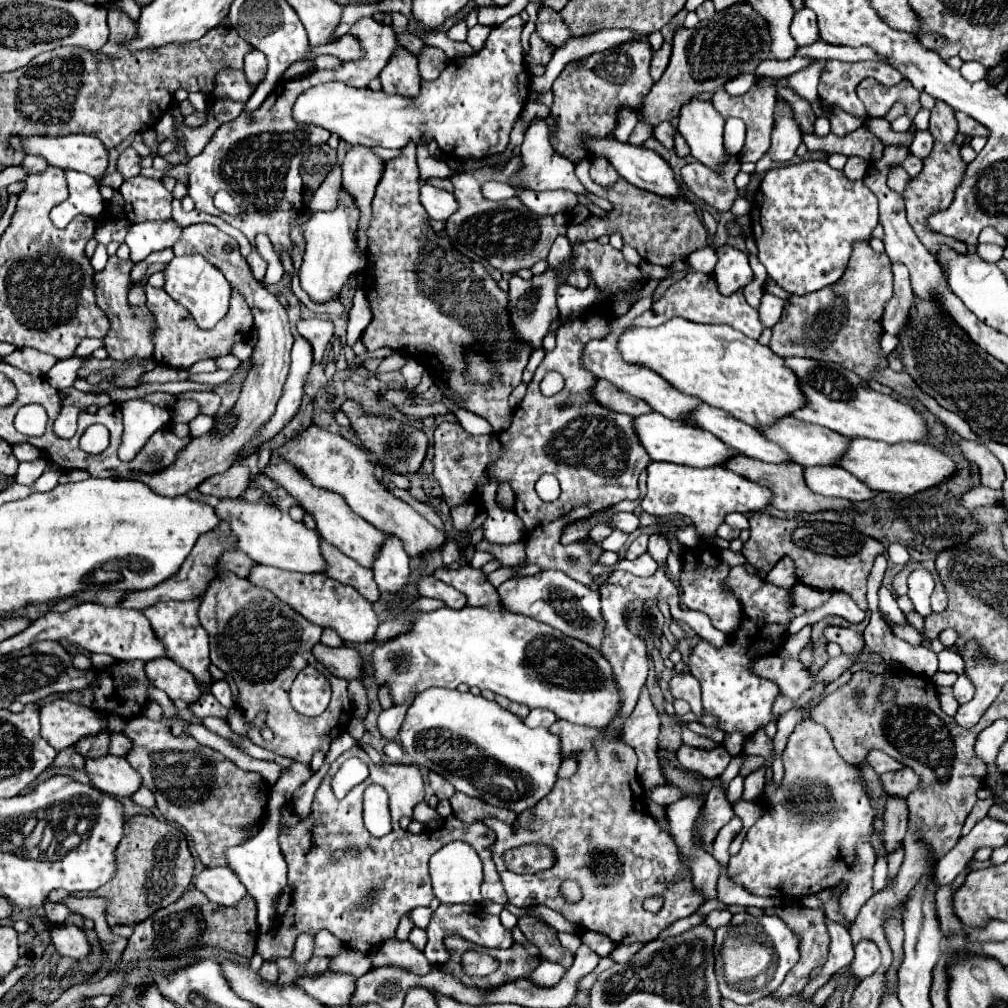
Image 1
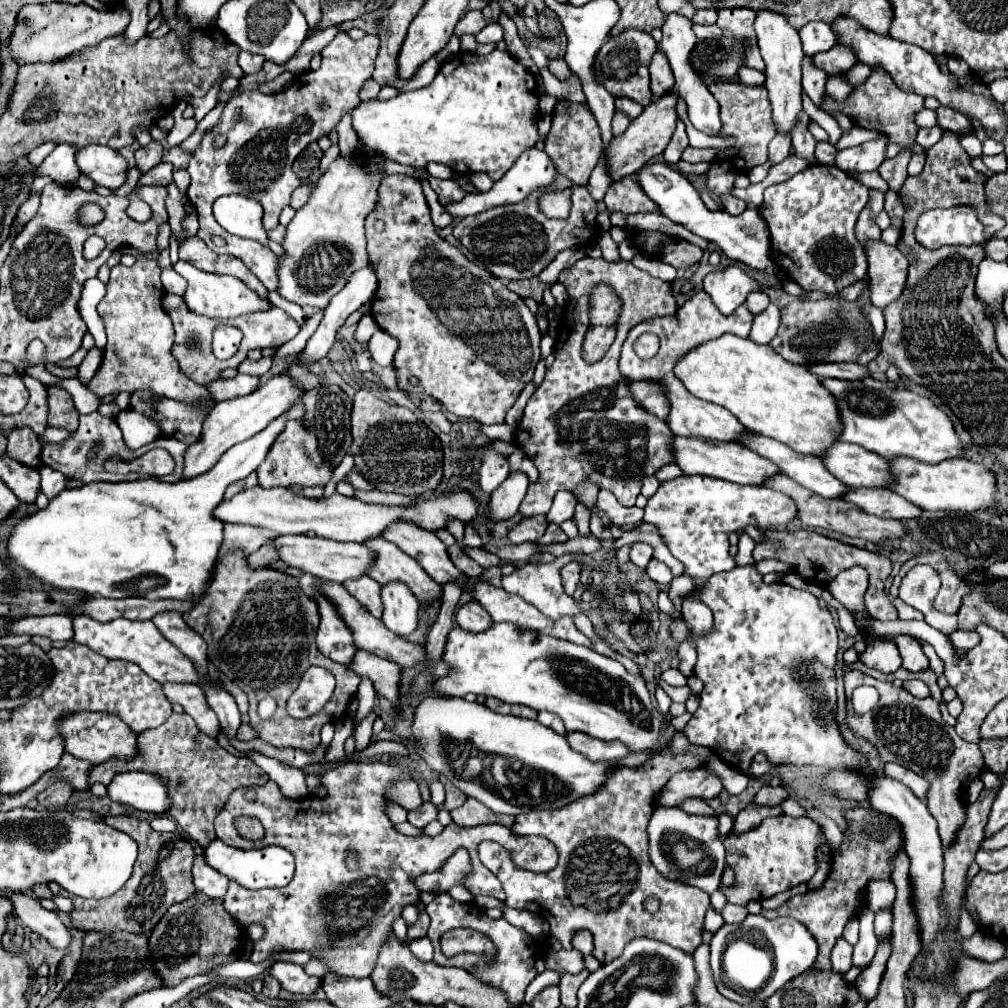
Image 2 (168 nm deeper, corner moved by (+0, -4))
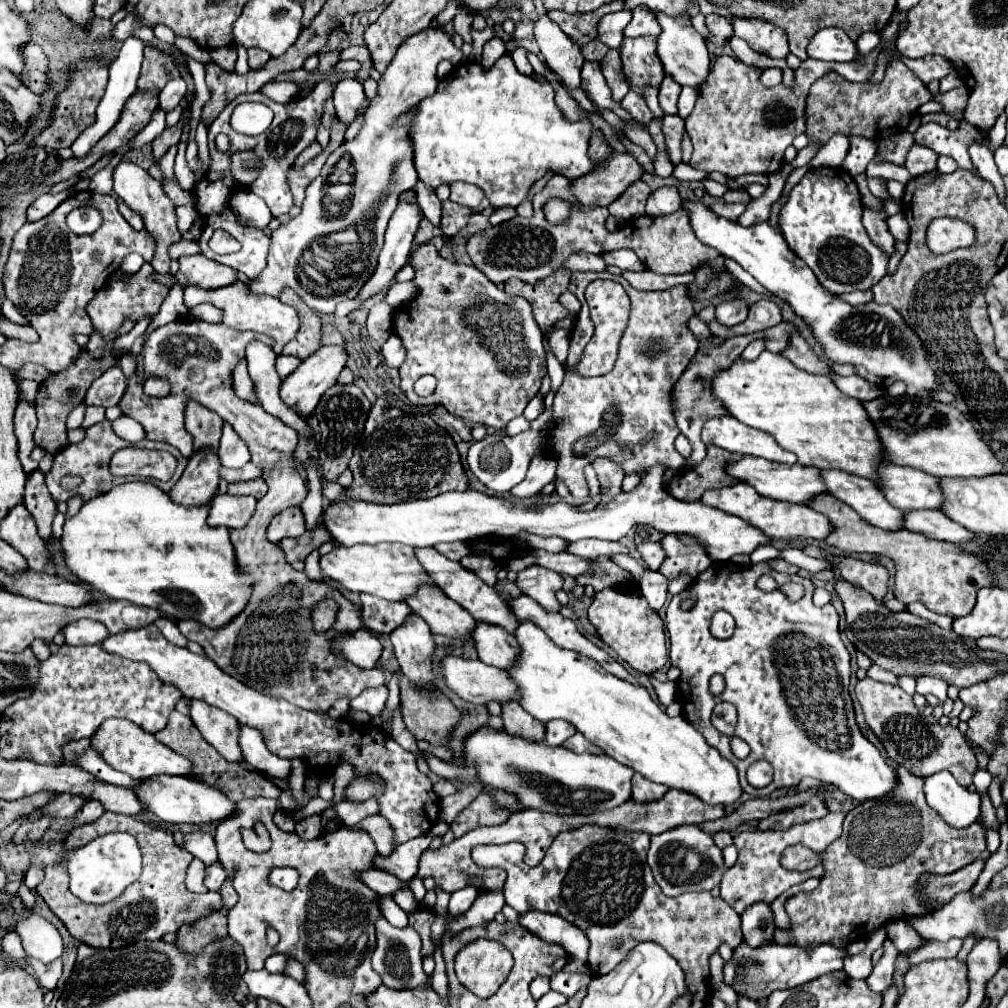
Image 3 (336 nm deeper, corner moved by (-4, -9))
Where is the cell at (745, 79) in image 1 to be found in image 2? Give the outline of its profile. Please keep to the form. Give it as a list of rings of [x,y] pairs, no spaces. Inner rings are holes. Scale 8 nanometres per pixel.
[[[744,66],[740,72],[738,72],[738,78],[740,82],[744,82],[746,86],[758,86],[758,84],[764,84],[764,74],[754,70],[754,68],[748,68]]]

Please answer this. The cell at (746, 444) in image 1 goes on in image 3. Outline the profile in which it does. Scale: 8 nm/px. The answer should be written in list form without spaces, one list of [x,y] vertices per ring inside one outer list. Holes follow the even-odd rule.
[[[822,471],[824,483],[828,491],[840,499],[842,503],[850,505],[864,521],[884,529],[884,531],[898,531],[904,529],[904,511],[892,507],[882,489],[864,477],[846,473],[846,471]]]

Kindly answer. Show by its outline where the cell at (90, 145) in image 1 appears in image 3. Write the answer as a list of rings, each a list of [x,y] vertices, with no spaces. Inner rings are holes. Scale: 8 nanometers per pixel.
[[[122,161],[116,169],[114,169],[114,191],[124,199],[124,203],[138,211],[142,215],[142,221],[144,221],[144,229],[154,237],[156,241],[156,253],[154,253],[154,259],[150,261],[150,265],[158,271],[158,273],[168,273],[170,269],[170,255],[168,255],[168,247],[172,243],[178,243],[182,241],[182,233],[178,231],[178,219],[176,219],[176,205],[168,199],[164,187],[162,187],[162,181],[156,181],[146,169],[134,165],[134,163],[128,163],[128,161]]]

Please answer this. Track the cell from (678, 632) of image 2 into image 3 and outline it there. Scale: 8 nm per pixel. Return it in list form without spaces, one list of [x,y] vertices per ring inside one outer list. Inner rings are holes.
[[[712,563],[706,571],[702,571],[696,581],[684,589],[682,593],[674,595],[668,609],[666,609],[666,629],[670,633],[670,663],[680,669],[678,679],[678,701],[682,703],[682,715],[704,735],[704,739],[720,751],[722,757],[732,761],[740,775],[742,789],[752,797],[766,797],[780,787],[796,787],[804,777],[814,777],[824,783],[836,785],[848,797],[866,801],[888,795],[896,787],[896,771],[886,763],[880,751],[862,735],[856,719],[854,719],[854,705],[848,693],[850,687],[850,653],[846,651],[840,629],[838,629],[838,613],[832,603],[824,607],[816,607],[812,603],[814,583],[800,575],[788,575],[774,571],[768,563],[756,565],[736,565],[728,563]],[[768,573],[778,585],[796,581],[806,587],[806,595],[792,603],[780,589],[770,593],[758,589],[756,581],[760,575]],[[694,597],[696,607],[690,611],[680,609],[680,601]],[[716,611],[728,611],[736,621],[736,631],[730,639],[716,639],[710,633],[710,619]],[[720,673],[726,681],[726,687],[720,695],[712,695],[708,691],[708,681],[712,675]],[[728,701],[738,711],[736,735],[742,737],[750,745],[750,755],[746,759],[736,759],[730,751],[728,735],[722,735],[718,729],[712,727],[710,715],[714,705]],[[754,761],[768,761],[774,767],[774,781],[768,787],[756,789],[746,781],[746,769]]]

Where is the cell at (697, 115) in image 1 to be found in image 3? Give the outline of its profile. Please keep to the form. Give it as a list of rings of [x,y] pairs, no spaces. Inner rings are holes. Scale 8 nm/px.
[[[656,13],[656,17],[658,17],[658,23],[662,27],[662,33],[656,39],[656,43],[658,43],[656,51],[658,51],[658,57],[664,65],[666,75],[670,75],[680,85],[688,85],[688,87],[694,87],[694,89],[702,87],[702,83],[708,75],[708,67],[710,67],[706,39],[692,27],[688,15],[670,17],[666,13]]]

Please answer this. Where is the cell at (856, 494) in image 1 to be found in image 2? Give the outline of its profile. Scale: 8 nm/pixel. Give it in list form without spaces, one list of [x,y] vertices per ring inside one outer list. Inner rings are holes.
[[[848,488],[848,494],[844,494],[846,502],[852,502],[860,506],[864,512],[880,516],[880,518],[894,518],[894,520],[906,520],[906,518],[918,518],[922,510],[918,506],[912,506],[902,496],[890,492],[890,490],[868,490],[868,488]]]

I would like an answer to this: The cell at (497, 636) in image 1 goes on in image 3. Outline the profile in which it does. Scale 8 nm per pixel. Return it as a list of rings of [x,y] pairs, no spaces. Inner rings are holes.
[[[522,621],[516,629],[516,639],[522,647],[522,655],[518,657],[518,665],[508,673],[520,687],[520,705],[542,723],[552,719],[564,719],[572,723],[590,743],[598,745],[606,755],[614,757],[622,765],[632,767],[642,773],[646,779],[666,785],[668,789],[680,789],[696,795],[708,805],[734,805],[742,797],[742,787],[738,783],[736,767],[724,759],[714,747],[706,743],[706,739],[696,731],[684,717],[668,717],[648,695],[644,687],[636,687],[624,679],[614,677],[604,671],[592,659],[578,655],[574,651],[560,649],[554,645],[548,635],[536,627],[532,621]]]

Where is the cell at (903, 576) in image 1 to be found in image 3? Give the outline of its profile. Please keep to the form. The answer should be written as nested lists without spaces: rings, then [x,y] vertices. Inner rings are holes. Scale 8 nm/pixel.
[[[832,495],[816,497],[810,507],[824,513],[834,523],[834,531],[826,539],[828,545],[838,547],[842,551],[866,551],[866,553],[886,555],[894,561],[894,565],[896,565],[894,597],[898,601],[902,601],[904,605],[920,601],[930,611],[956,619],[956,617],[964,617],[972,611],[972,607],[976,603],[976,593],[982,587],[998,585],[992,569],[984,561],[980,561],[972,553],[966,553],[964,549],[960,549],[956,545],[951,547],[951,543],[930,539],[920,533],[906,531],[906,529],[890,533],[890,531],[872,527],[870,523],[860,519],[860,515],[856,515],[856,511],[852,511],[852,507],[840,503]]]

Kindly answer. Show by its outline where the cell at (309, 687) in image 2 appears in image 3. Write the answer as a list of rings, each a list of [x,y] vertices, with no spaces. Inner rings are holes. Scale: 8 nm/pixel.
[[[156,625],[110,635],[106,641],[102,641],[102,647],[112,655],[120,655],[124,659],[146,661],[164,683],[172,683],[174,687],[178,687],[184,697],[218,707],[234,715],[242,725],[262,731],[262,739],[268,751],[284,759],[302,759],[318,777],[330,775],[340,763],[354,765],[356,777],[380,777],[384,781],[384,791],[376,795],[378,815],[386,817],[390,827],[396,831],[394,847],[426,835],[438,821],[440,801],[432,791],[430,779],[418,771],[414,753],[402,749],[388,733],[384,733],[382,727],[376,727],[372,723],[360,725],[346,717],[332,719],[328,713],[306,711],[284,699],[254,691],[218,669],[216,663],[206,655],[196,655],[186,647],[168,643]]]

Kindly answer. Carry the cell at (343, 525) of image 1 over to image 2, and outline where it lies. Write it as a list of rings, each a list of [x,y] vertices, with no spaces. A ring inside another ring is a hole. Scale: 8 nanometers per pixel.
[[[372,538],[372,542],[364,544],[378,556],[376,562],[368,566],[368,576],[374,578],[378,584],[402,580],[422,602],[432,602],[434,598],[442,596],[442,588],[420,568],[416,560],[404,554],[396,544],[384,538]]]

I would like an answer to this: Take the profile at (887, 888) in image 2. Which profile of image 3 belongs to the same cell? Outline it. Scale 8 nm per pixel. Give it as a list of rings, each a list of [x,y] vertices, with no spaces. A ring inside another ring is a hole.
[[[898,919],[898,921],[888,923],[886,931],[888,931],[888,937],[892,939],[894,947],[898,949],[898,953],[914,951],[924,945],[924,939],[906,923],[906,919]]]

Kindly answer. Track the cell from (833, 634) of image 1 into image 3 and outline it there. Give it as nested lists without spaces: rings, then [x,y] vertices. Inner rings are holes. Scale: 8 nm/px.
[[[872,664],[870,669],[867,671],[867,676],[876,681],[885,682],[892,685],[898,684],[898,679],[893,673],[878,667],[878,665]]]

